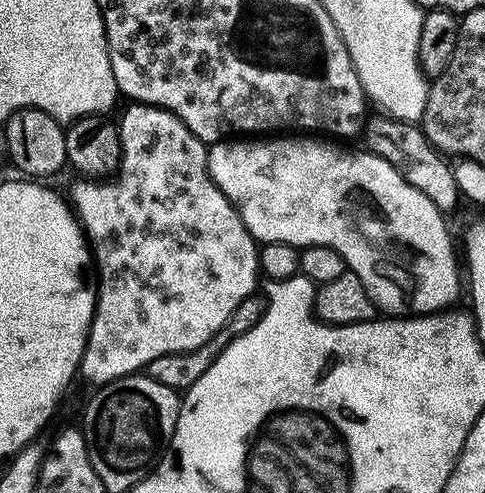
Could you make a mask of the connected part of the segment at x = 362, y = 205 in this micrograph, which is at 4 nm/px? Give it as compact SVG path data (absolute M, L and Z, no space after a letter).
M229 138L219 144L211 145L208 149L208 165L210 174L226 194L226 198L238 210L242 222L248 233L261 245L270 242L286 242L290 246L301 250L306 248L329 248L348 263L349 269L362 280L366 294L376 304L377 309L388 318L411 318L414 316L435 316L441 312L447 312L452 304L460 296L460 276L462 280L462 264L456 261L456 248L452 245L452 232L448 229L445 213L440 211L426 194L420 190L414 190L406 178L386 158L376 156L373 152L361 150L361 152L347 152L344 148L335 148L335 143L325 142L320 138Z

